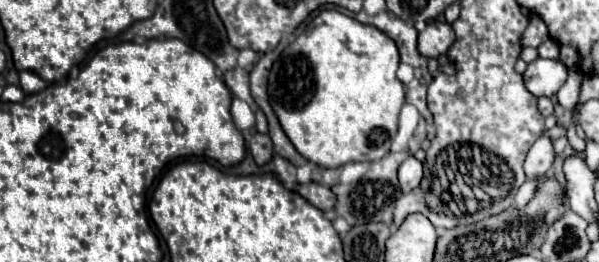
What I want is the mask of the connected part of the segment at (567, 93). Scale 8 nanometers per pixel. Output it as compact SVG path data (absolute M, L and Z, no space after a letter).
M571 69L571 71L569 71L567 83L565 83L565 85L559 89L559 93L557 93L557 101L559 101L561 107L571 109L571 107L577 103L581 79L583 79L583 71L581 71L581 69Z

